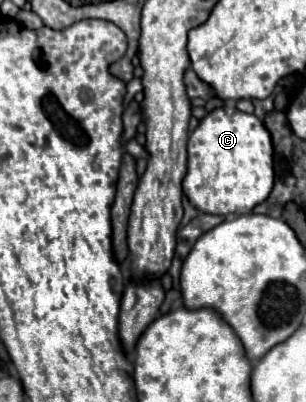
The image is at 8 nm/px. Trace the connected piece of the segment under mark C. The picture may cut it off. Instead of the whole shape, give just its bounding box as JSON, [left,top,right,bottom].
[184,107,274,215]

